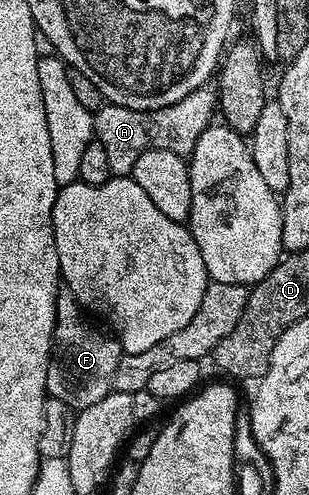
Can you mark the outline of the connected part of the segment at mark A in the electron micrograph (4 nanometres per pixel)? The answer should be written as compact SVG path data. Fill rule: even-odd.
M210 86L197 88L192 94L188 94L188 98L151 112L141 112L106 102L94 113L94 134L100 146L104 146L104 151L108 154L111 173L114 176L130 176L136 166L136 158L140 158L140 154L148 150L172 150L172 154L183 158L189 157L196 146L196 138L200 138L200 134L204 134L204 130L215 123L217 106L218 93Z

